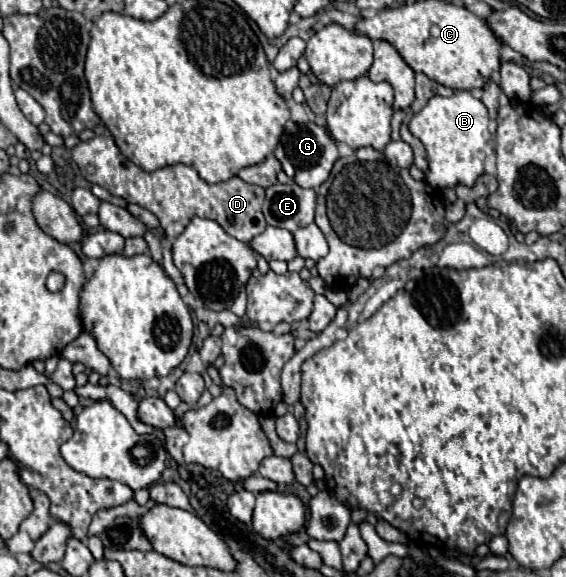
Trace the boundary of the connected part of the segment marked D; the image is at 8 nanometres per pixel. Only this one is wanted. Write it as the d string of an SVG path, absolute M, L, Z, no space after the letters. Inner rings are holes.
M97 135L91 141L79 143L77 147L71 149L71 157L77 163L81 175L89 183L97 183L103 189L107 189L111 195L123 197L125 201L135 203L151 211L153 215L157 215L161 221L161 227L171 239L181 235L185 225L195 215L217 221L231 237L243 243L249 243L255 235L263 233L267 227L265 217L261 213L265 189L257 185L249 185L239 177L231 177L223 183L209 185L199 177L199 173L193 167L187 167L187 165L171 165L171 167L161 167L153 173L147 173L121 155L111 135Z

